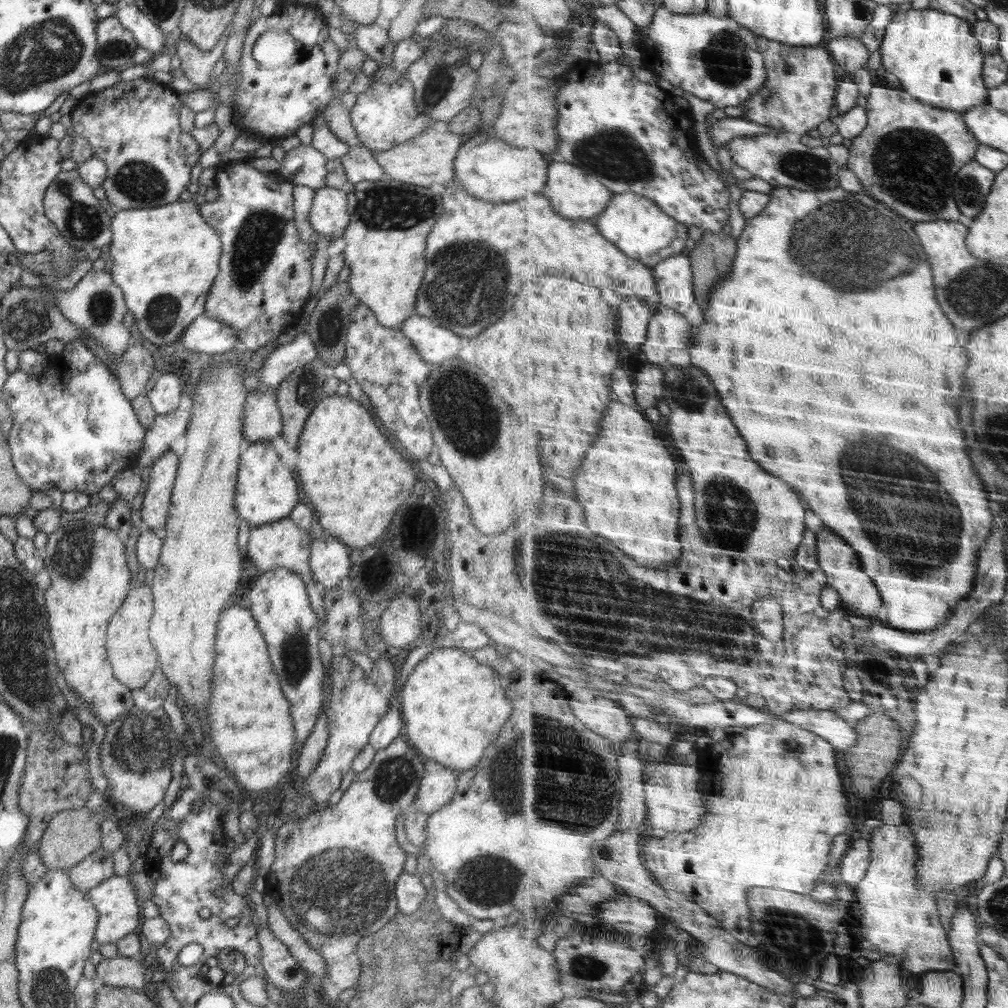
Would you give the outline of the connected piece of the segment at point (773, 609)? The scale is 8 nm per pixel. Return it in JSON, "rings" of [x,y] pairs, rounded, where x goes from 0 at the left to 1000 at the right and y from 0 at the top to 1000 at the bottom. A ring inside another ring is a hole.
{"rings":[[[760,591],[748,599],[748,613],[762,635],[778,635],[778,607],[776,599],[768,591]]]}

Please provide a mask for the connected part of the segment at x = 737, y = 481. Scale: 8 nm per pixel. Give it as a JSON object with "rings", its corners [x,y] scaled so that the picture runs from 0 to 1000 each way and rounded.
{"rings":[[[685,361],[664,363],[660,375],[659,396],[666,405],[665,419],[668,435],[671,435],[670,442],[687,464],[688,476],[692,476],[692,520],[700,524],[699,533],[703,540],[722,542],[720,546],[713,546],[718,551],[722,550],[721,553],[738,557],[777,554],[789,558],[803,524],[796,492],[782,478],[760,468],[744,452],[740,437],[734,433],[732,423],[728,421],[722,405],[716,401],[716,395],[702,373],[696,365]]]}

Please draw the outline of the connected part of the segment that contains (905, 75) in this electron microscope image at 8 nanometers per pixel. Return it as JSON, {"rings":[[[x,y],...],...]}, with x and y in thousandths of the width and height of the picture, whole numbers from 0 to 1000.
{"rings":[[[925,7],[889,12],[873,46],[875,63],[913,100],[954,112],[974,106],[982,95],[977,77],[979,55],[965,25],[961,20]]]}

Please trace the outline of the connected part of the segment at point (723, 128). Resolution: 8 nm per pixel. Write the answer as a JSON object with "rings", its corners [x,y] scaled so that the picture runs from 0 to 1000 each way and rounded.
{"rings":[[[721,116],[716,119],[709,119],[703,129],[709,149],[714,149],[718,145],[736,135],[752,135],[752,133],[777,133],[771,127],[752,123],[735,116]]]}

